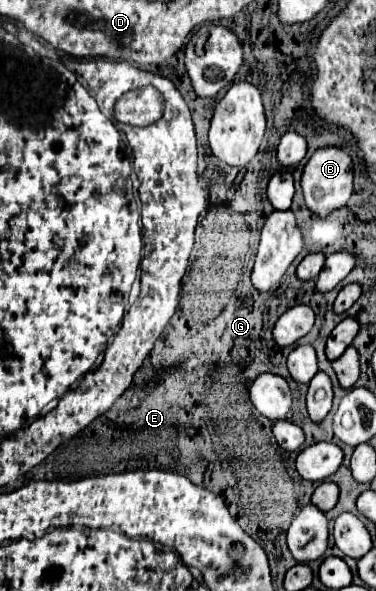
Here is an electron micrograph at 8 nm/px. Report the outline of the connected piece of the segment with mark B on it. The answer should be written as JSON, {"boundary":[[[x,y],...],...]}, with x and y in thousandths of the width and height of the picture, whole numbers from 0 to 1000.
{"boundary":[[[872,245],[840,252],[835,262],[819,269],[798,306],[814,347],[824,350],[824,357],[835,357],[851,367],[867,367],[878,357],[915,350],[936,330],[936,303],[941,303],[936,269],[910,249]]]}

